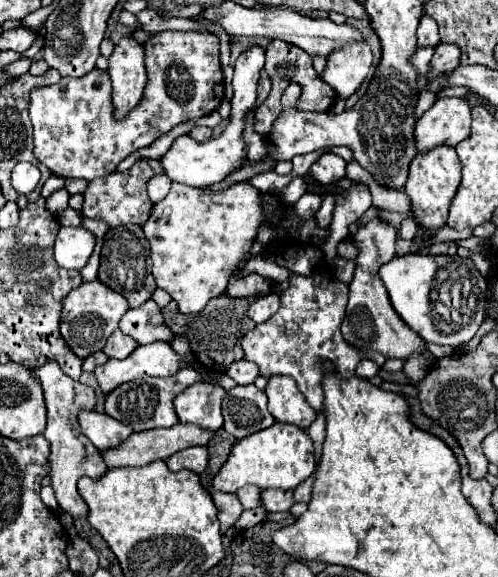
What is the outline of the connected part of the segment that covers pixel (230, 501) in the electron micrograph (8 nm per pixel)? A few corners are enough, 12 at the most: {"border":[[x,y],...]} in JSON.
{"border":[[210,488],[224,534],[236,524],[244,508],[236,494]]}

